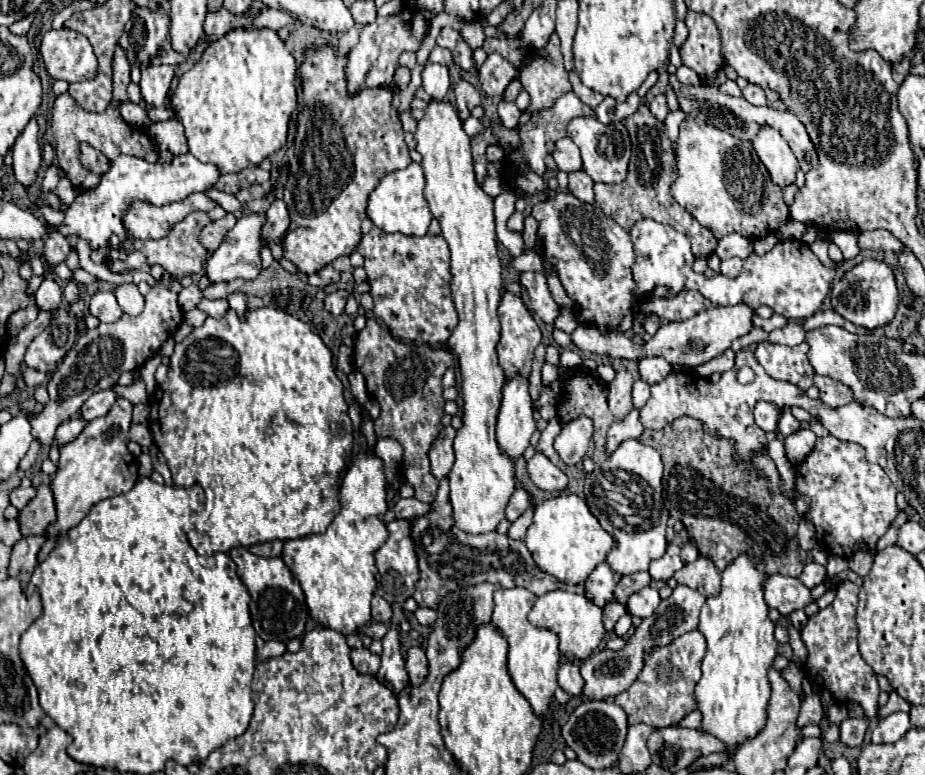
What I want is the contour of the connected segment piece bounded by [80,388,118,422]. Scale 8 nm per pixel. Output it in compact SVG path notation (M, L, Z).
M114 388L100 390L100 392L92 394L92 396L82 404L80 416L86 418L88 422L94 420L94 418L98 418L98 416L106 416L116 400L118 400L118 394L114 392Z

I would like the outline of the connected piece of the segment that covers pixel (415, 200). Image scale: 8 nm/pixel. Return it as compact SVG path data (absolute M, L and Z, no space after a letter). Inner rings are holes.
M412 162L404 170L390 172L380 180L380 184L368 196L366 214L384 232L400 232L406 236L424 236L428 232L432 214L428 210L428 202L424 200L424 170L420 164Z

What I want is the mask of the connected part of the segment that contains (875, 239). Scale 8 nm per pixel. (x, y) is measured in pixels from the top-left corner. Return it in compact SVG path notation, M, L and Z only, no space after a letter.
M872 230L872 232L860 232L858 234L858 246L862 250L872 248L872 250L892 250L894 254L900 254L904 250L904 244L896 240L890 232L884 230Z

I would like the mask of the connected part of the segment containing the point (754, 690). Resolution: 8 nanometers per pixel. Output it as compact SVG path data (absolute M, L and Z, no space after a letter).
M740 554L722 572L722 590L702 606L698 630L706 638L706 656L702 660L702 678L694 688L698 712L702 712L700 730L716 736L728 748L736 750L744 740L754 738L766 724L770 700L768 670L776 656L774 622L768 618L764 602L762 574L748 554Z

